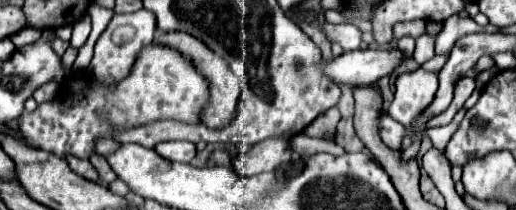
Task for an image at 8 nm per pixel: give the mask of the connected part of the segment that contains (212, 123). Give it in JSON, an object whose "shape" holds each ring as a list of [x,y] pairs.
{"shape":[[[178,31],[170,33],[170,35],[160,35],[160,37],[156,37],[156,41],[166,43],[168,47],[180,47],[180,51],[184,55],[190,55],[190,59],[194,59],[194,63],[198,63],[202,67],[202,73],[210,79],[210,107],[206,107],[206,111],[204,111],[204,117],[202,117],[204,125],[210,129],[222,129],[222,127],[230,125],[232,119],[236,117],[242,83],[238,83],[238,77],[234,77],[234,73],[230,71],[226,61],[222,57],[214,55],[214,51],[210,51],[206,45],[198,43],[198,39],[194,39],[192,35],[178,35]]]}

